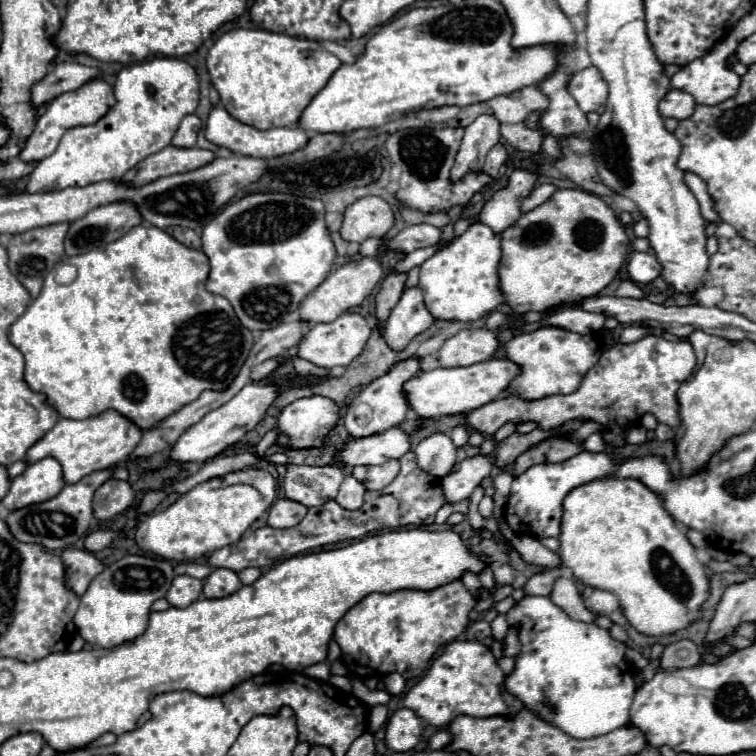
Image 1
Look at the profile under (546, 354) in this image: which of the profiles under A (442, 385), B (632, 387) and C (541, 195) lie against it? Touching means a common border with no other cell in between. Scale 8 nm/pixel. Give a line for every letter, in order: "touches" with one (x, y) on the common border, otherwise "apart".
A: touches (517, 373)
B: touches (558, 394)
C: apart

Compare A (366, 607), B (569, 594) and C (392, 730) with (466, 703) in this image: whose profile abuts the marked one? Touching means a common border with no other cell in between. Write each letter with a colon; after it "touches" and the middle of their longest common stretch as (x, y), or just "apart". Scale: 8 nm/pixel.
A: touches (435, 657)
B: apart
C: touches (415, 712)

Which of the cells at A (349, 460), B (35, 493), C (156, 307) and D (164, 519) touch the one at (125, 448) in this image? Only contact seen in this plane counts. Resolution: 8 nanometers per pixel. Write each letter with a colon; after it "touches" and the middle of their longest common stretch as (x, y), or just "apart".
A: apart
B: touches (56, 461)
C: touches (101, 413)
D: apart

